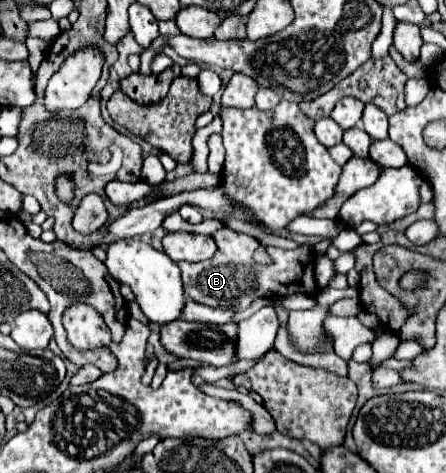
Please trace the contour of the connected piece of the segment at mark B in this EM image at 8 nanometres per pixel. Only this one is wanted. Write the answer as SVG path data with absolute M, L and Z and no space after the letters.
M222 228L220 232L216 232L216 244L218 244L218 250L210 260L196 262L196 264L190 264L190 262L178 264L182 270L186 296L200 304L206 304L212 308L226 304L228 308L236 308L236 312L242 312L252 304L252 300L262 296L272 296L272 294L288 296L296 290L310 296L318 292L318 286L314 282L314 256L310 246L300 246L296 250L280 250L280 248L268 246L266 250L272 258L272 264L262 266L252 258L260 242L248 234L238 234L234 230Z

